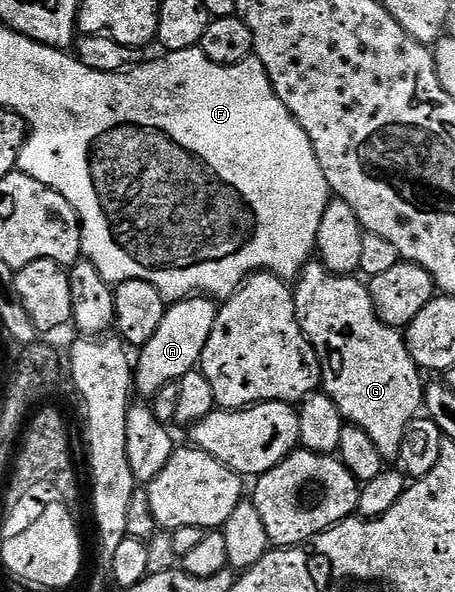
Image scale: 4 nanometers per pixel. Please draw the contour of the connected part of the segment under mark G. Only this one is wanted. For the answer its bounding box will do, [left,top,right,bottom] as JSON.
[294,260,426,460]

